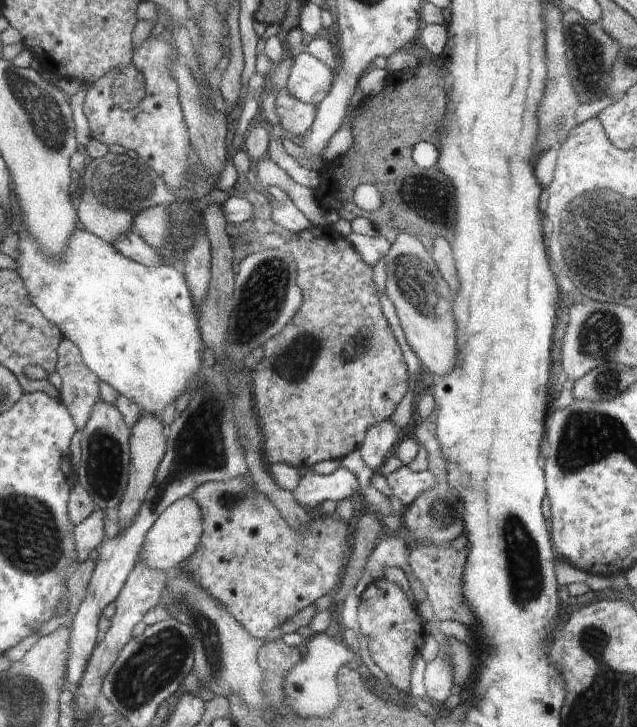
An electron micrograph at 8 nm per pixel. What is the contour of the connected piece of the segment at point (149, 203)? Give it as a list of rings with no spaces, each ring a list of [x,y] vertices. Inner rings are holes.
[[[108,152],[105,156],[88,160],[83,173],[78,210],[83,228],[112,244],[118,236],[131,230],[134,216],[142,209],[173,202],[175,197],[172,192],[150,166],[126,154]]]

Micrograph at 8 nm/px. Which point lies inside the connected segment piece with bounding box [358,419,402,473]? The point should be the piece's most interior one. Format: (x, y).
(378, 446)

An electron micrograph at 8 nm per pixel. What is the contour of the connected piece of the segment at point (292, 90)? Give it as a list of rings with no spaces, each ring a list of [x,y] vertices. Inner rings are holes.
[[[305,50],[296,54],[296,56],[288,55],[292,58],[292,66],[290,66],[290,74],[288,74],[287,88],[290,95],[294,95],[300,102],[318,105],[333,88],[333,82],[336,72],[332,70],[325,62],[319,58],[312,56]]]

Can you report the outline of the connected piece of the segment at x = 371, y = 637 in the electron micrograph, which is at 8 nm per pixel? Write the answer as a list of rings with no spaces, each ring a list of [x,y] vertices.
[[[380,577],[372,580],[359,596],[357,617],[360,630],[367,638],[366,646],[372,660],[386,674],[391,684],[407,698],[411,658],[422,638],[422,617],[416,610],[416,604],[408,600],[401,586]]]

